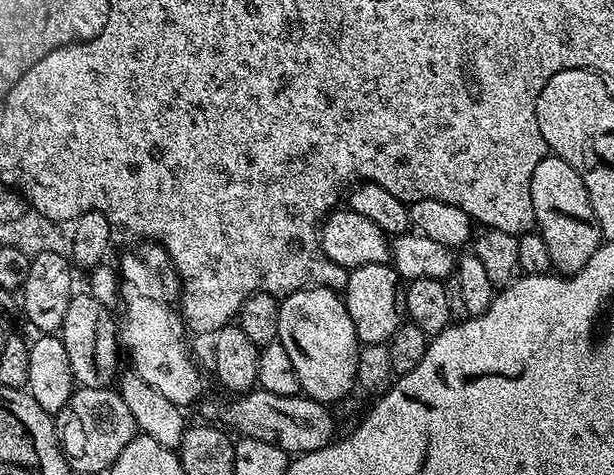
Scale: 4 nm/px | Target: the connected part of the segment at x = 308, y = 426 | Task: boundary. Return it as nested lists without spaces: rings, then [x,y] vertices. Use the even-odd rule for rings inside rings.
[[[251,389],[245,393],[235,394],[231,399],[234,400],[229,403],[226,399],[203,398],[200,403],[202,415],[206,418],[203,420],[214,425],[221,424],[231,432],[239,431],[237,434],[247,439],[268,441],[294,457],[312,453],[316,449],[324,449],[336,438],[336,418],[331,408],[304,394],[280,397],[280,393]]]

